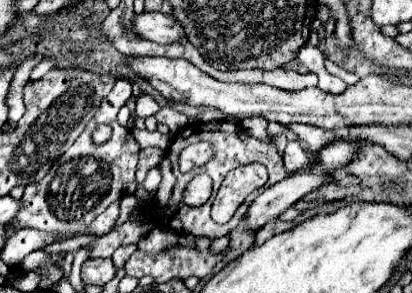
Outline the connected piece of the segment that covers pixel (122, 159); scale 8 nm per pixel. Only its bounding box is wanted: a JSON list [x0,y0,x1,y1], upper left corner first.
[17,80,141,238]

